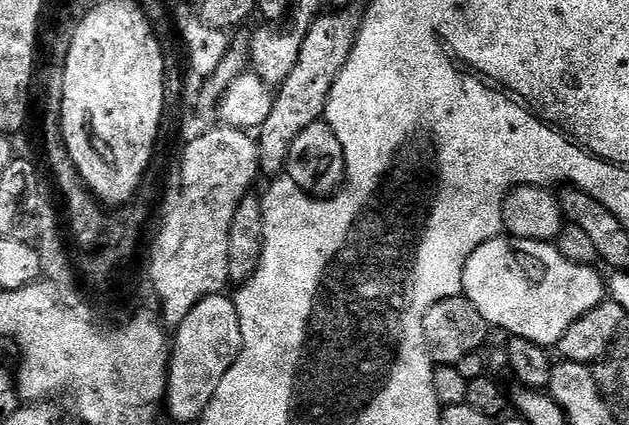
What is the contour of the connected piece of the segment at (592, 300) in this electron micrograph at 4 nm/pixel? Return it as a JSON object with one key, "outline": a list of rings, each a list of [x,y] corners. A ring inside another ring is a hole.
{"outline":[[[498,237],[488,239],[479,244],[471,253],[463,269],[463,295],[477,312],[485,318],[490,328],[498,327],[509,333],[533,333],[541,331],[539,342],[546,349],[556,348],[563,333],[579,317],[586,315],[591,309],[606,302],[607,283],[592,266],[584,263],[572,263],[563,253],[558,251],[552,242],[536,243],[530,239]]]}

